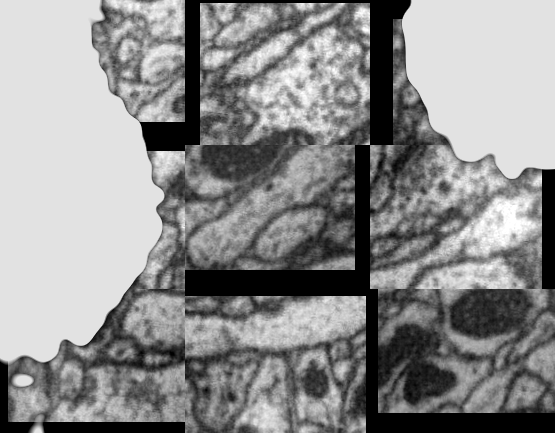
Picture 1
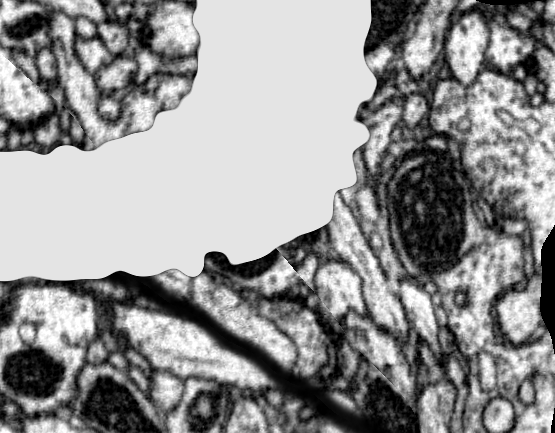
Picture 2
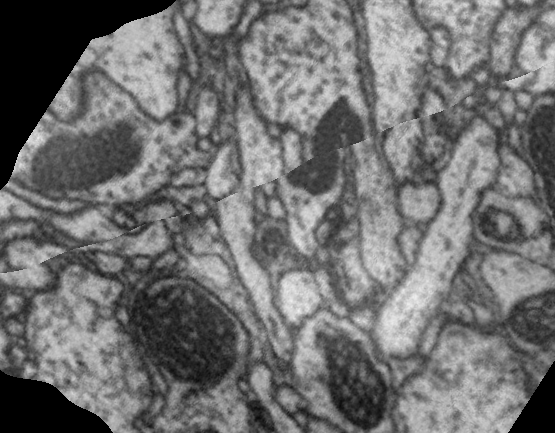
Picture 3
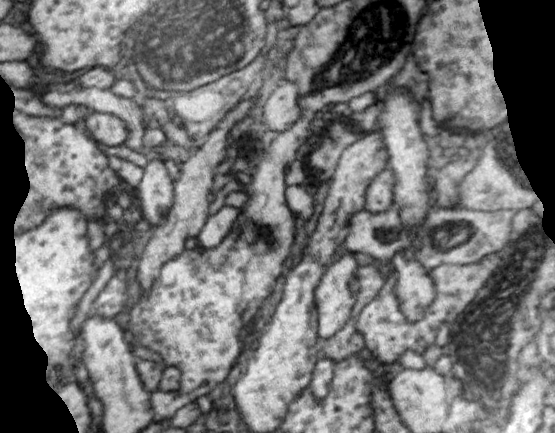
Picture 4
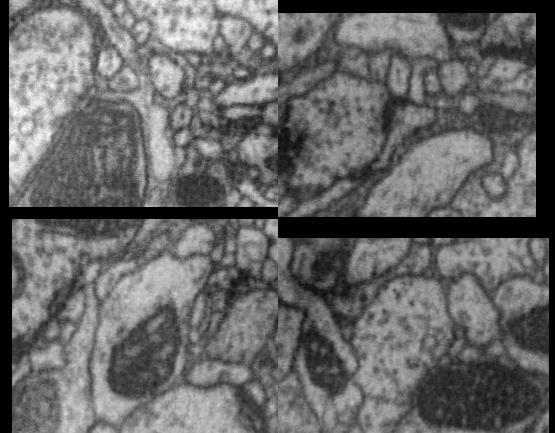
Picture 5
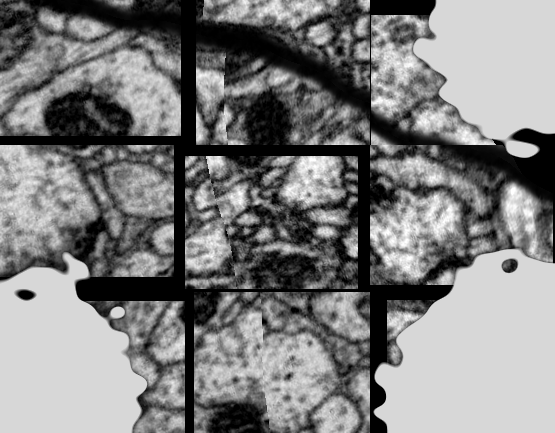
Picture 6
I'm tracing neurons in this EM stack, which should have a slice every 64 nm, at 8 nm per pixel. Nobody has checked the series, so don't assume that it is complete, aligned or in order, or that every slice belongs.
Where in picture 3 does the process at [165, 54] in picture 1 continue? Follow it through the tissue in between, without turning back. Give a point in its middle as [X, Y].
[224, 171]

